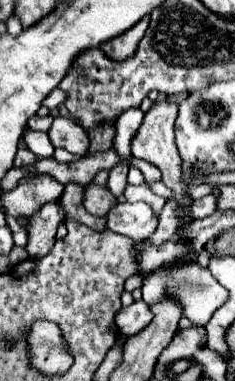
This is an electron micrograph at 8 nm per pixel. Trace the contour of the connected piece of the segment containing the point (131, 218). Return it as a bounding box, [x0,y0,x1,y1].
[106,203,158,241]

